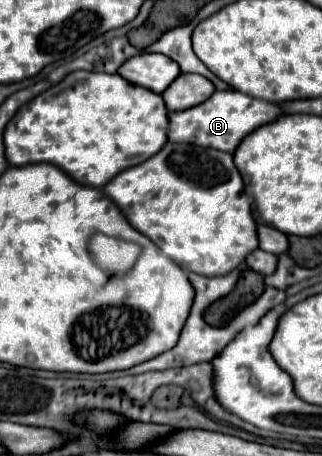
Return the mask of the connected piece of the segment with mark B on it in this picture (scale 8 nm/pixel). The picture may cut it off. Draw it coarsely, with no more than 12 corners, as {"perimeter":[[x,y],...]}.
{"perimeter":[[215,92],[169,114],[169,140],[233,154],[279,104]]}

